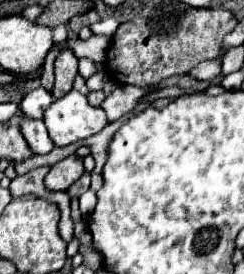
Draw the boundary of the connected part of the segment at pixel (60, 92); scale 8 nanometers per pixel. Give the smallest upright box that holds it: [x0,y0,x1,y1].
[54,49,78,99]

